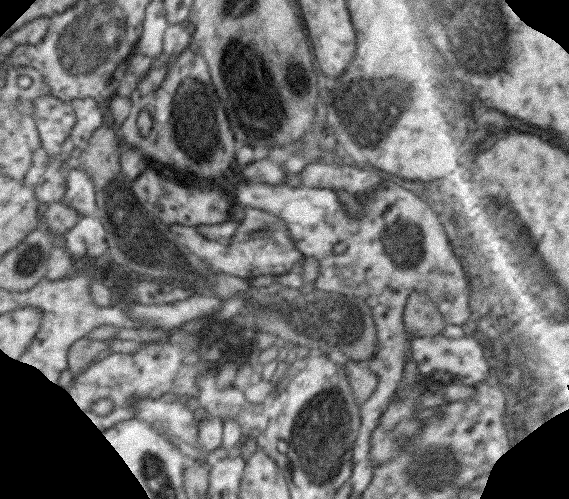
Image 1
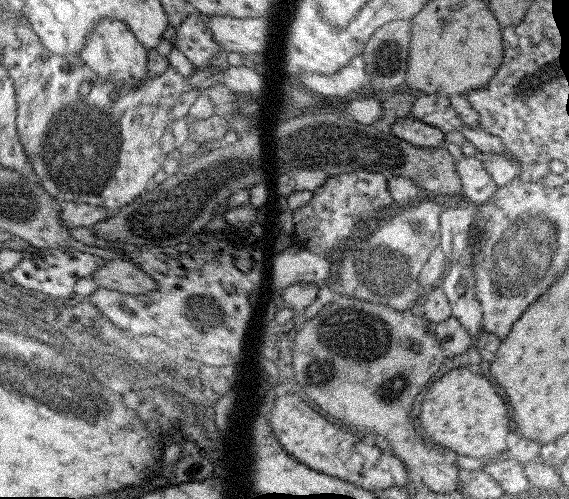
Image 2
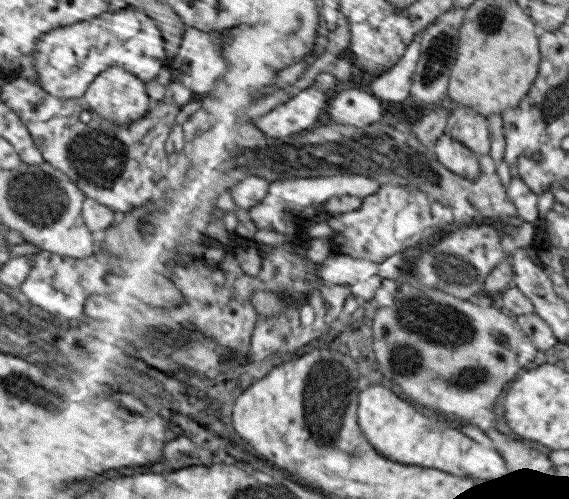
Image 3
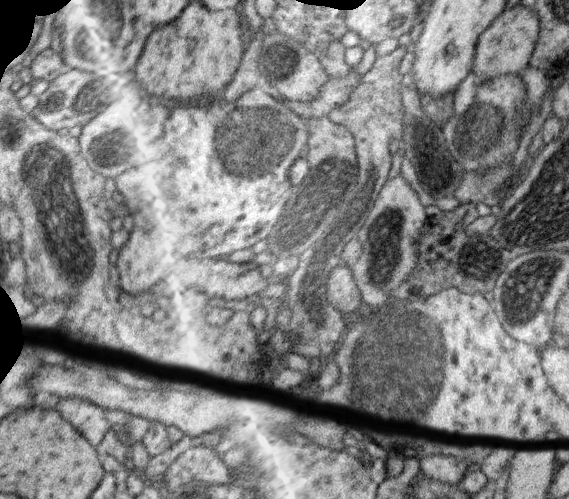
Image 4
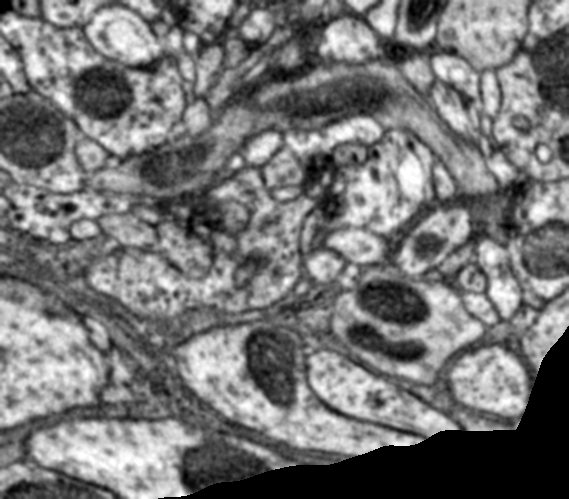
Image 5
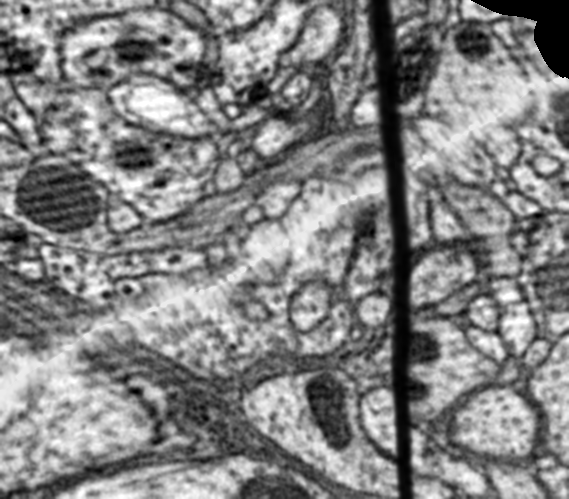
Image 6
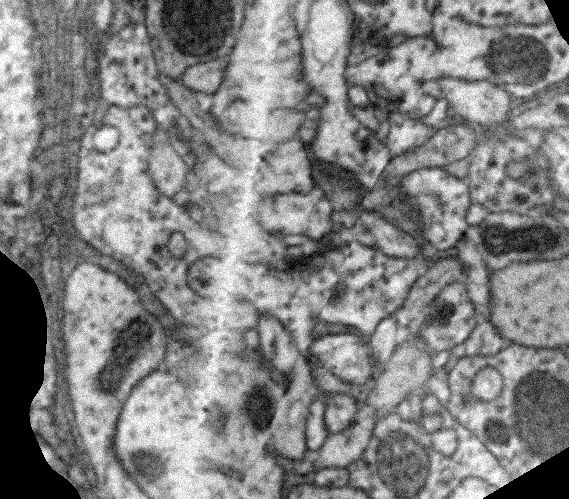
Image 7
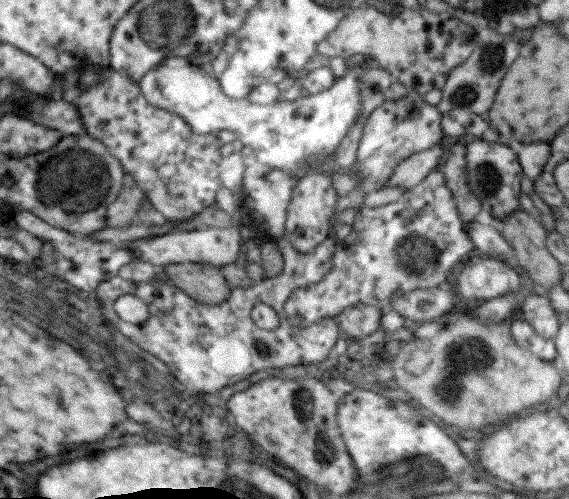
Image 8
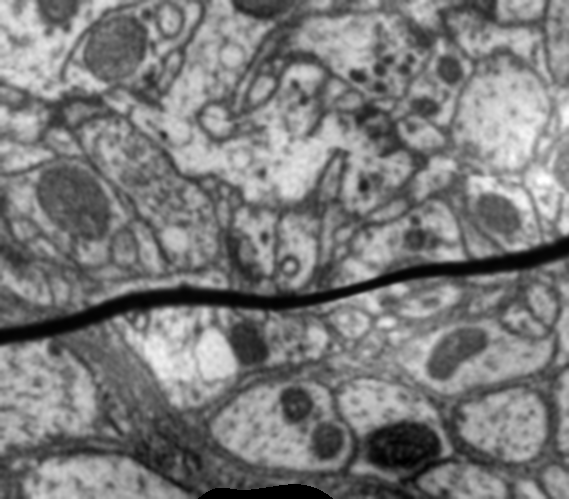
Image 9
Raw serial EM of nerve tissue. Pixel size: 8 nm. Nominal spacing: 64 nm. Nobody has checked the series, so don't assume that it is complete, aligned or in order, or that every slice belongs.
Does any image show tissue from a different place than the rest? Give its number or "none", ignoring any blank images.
4

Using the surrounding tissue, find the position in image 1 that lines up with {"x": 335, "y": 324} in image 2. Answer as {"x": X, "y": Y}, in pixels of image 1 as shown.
{"x": 258, "y": 114}

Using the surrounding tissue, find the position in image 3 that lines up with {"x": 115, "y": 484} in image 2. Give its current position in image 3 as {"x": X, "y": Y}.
{"x": 146, "y": 465}

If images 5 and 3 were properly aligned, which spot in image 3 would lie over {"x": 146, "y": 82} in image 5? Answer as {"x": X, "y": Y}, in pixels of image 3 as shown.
{"x": 137, "y": 143}

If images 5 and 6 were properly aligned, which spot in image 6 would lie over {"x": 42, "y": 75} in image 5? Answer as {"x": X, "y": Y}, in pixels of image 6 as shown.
{"x": 63, "y": 141}

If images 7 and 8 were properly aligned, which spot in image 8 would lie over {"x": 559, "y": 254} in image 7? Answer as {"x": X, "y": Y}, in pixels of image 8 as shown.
{"x": 514, "y": 49}

